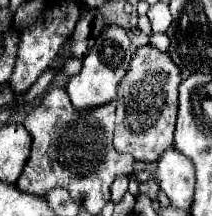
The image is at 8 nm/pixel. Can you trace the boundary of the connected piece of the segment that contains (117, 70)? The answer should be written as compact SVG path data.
M121 26L105 28L97 36L97 40L95 40L93 48L89 50L89 54L85 56L79 74L75 74L75 76L71 76L67 80L65 90L67 90L69 98L71 98L71 104L77 106L77 110L91 110L95 106L103 106L103 104L115 100L117 84L127 74L133 54L135 54L135 48L131 46L129 36L127 36L127 32Z

